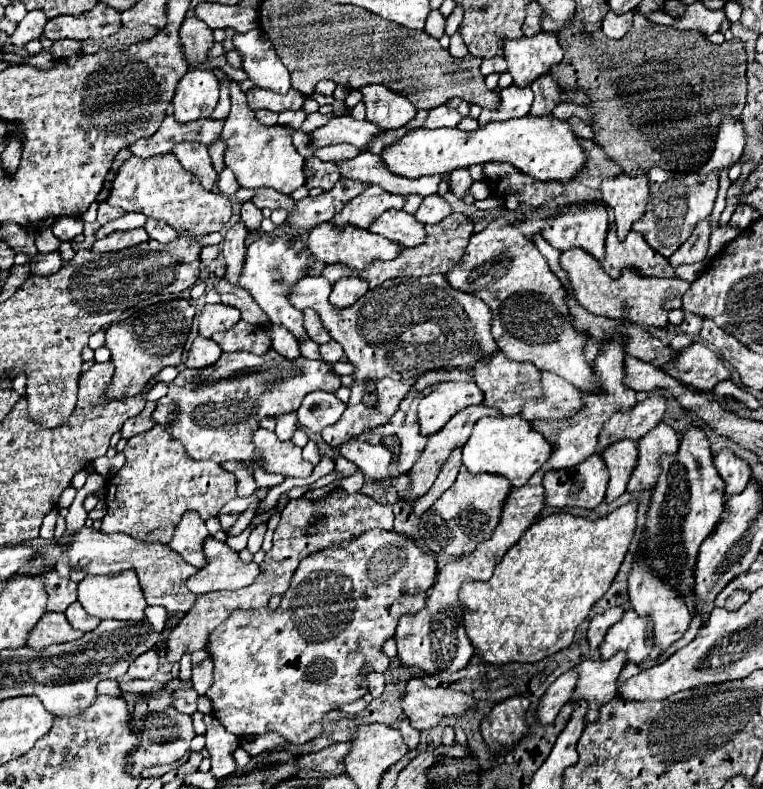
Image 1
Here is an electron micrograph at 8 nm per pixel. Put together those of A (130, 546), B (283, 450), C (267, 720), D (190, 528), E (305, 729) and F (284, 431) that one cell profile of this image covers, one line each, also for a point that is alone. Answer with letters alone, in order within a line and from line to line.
A
B
C E
D
F

